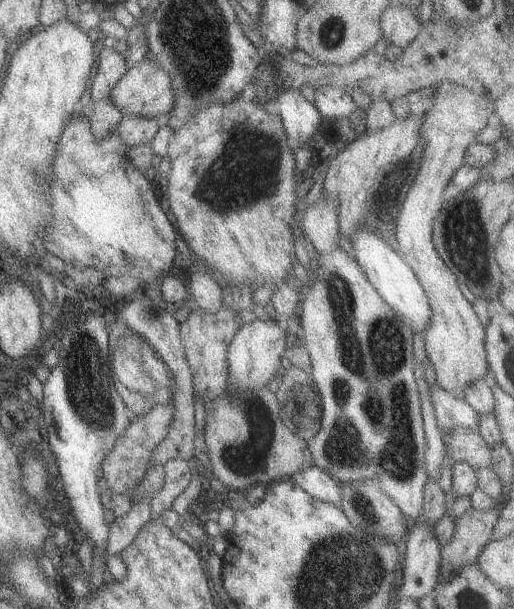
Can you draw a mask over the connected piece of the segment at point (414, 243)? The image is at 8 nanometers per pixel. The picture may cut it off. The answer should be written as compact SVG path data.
M448 82L435 86L432 105L424 112L419 125L419 137L423 142L420 151L422 161L419 161L418 173L399 205L393 227L396 253L416 276L430 308L429 322L423 331L423 343L425 357L434 369L434 381L446 393L462 399L463 389L471 382L484 380L487 370L483 326L474 314L471 303L462 296L457 279L434 251L432 219L440 211L442 189L454 171L464 164L464 152L486 125L486 117L490 113L492 101L482 99L482 95L476 95L474 90Z

